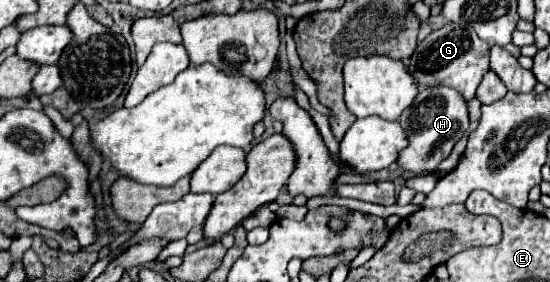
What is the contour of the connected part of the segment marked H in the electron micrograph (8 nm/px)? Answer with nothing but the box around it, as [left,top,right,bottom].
[399,87,469,171]

